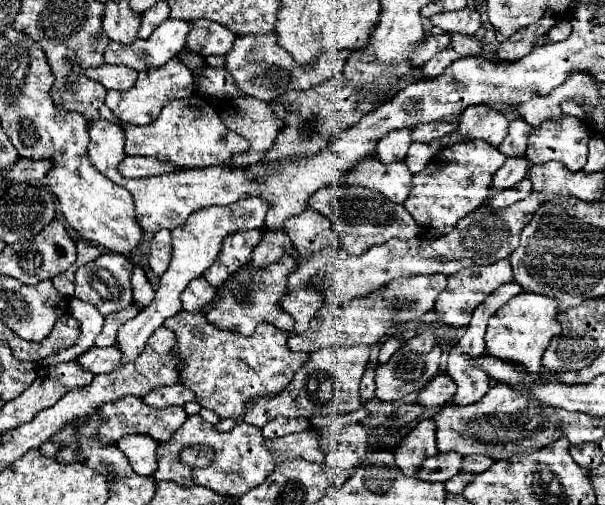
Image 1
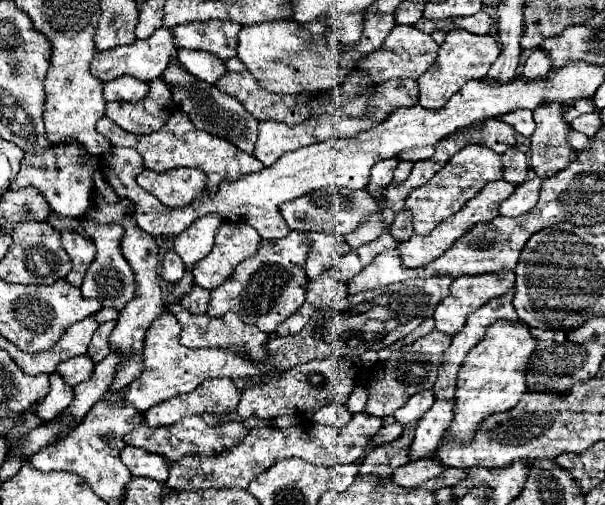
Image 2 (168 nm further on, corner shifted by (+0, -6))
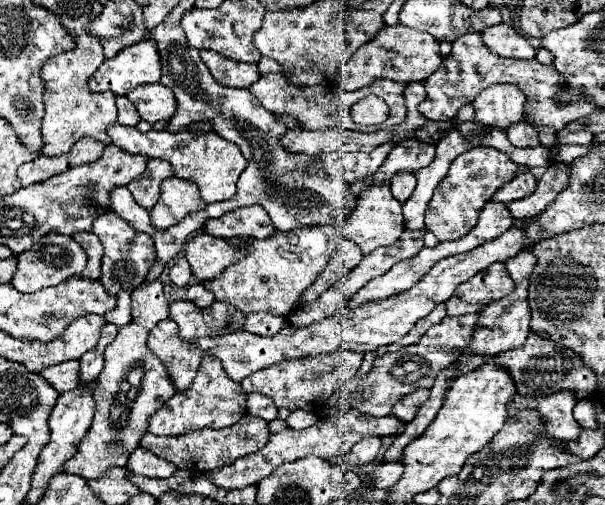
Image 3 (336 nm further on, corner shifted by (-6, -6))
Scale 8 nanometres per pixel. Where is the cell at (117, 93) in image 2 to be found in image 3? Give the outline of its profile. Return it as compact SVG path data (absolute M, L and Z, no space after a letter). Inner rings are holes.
M159 82L157 84L141 84L125 96L135 104L141 120L145 120L149 124L171 118L177 108L173 92Z

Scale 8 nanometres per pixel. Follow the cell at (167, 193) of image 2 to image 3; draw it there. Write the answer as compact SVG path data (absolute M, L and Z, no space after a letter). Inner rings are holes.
M169 178L161 182L161 198L151 210L151 222L155 228L169 228L181 222L189 212L199 212L207 204L199 196L197 184L181 178Z

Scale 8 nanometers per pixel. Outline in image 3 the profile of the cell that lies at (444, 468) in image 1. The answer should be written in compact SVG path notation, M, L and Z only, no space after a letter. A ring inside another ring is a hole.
M389 462L389 464L379 464L371 474L371 482L375 482L375 488L389 488L393 484L397 484L397 480L401 480L403 476L403 464L401 462Z

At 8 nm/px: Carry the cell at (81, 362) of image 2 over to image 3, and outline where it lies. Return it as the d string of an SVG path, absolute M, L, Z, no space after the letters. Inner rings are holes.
M69 360L65 364L55 364L53 368L45 368L45 372L39 372L45 376L47 382L53 384L59 392L75 390L79 386L79 360Z

